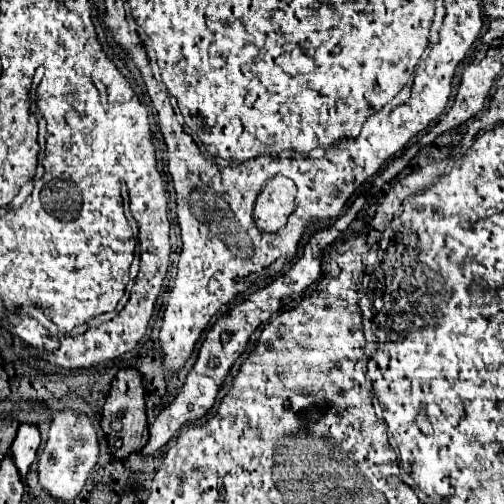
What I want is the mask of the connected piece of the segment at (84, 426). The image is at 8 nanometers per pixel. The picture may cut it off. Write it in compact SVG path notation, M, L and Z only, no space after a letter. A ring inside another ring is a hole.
M72 408L60 410L50 424L48 440L38 460L38 476L42 488L48 490L54 498L62 498L66 502L72 500L82 490L96 460L98 460L98 436L92 418Z

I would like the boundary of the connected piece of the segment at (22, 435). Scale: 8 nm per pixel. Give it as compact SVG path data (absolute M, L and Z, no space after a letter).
M24 422L18 428L18 434L10 446L12 458L22 474L22 478L26 478L30 464L36 460L36 452L40 446L40 430L36 424L32 422Z

